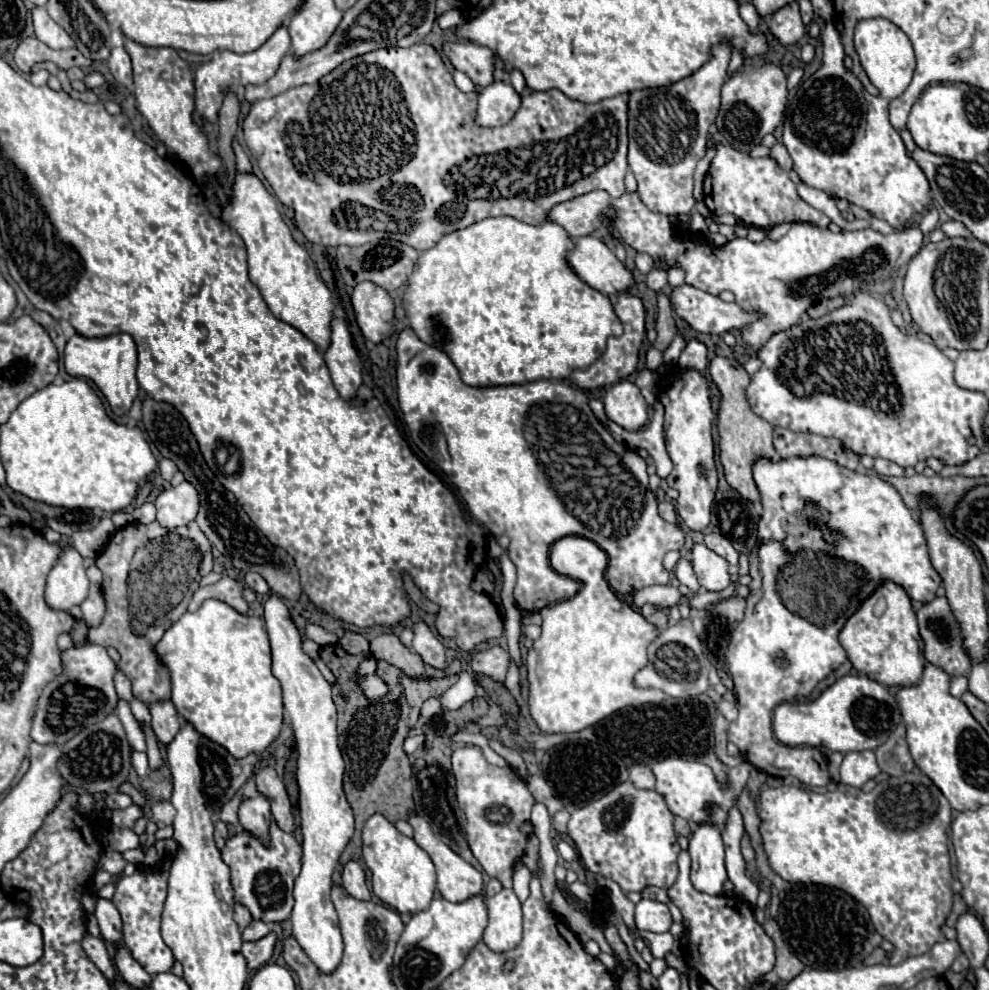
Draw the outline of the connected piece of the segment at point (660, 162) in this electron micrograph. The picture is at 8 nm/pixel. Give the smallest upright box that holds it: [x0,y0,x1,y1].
[628,45,732,215]

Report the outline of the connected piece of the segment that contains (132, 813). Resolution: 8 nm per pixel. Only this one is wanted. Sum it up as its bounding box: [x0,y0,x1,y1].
[112,805,142,829]

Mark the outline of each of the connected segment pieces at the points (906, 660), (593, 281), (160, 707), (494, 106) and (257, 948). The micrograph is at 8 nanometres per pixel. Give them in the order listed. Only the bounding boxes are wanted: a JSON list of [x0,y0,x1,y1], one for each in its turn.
[[838,581,926,685],[568,237,634,295],[148,699,180,745],[476,81,520,127],[242,933,276,971]]

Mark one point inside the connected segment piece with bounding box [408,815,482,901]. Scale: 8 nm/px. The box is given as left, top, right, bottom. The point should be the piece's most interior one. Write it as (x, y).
(456, 879)

